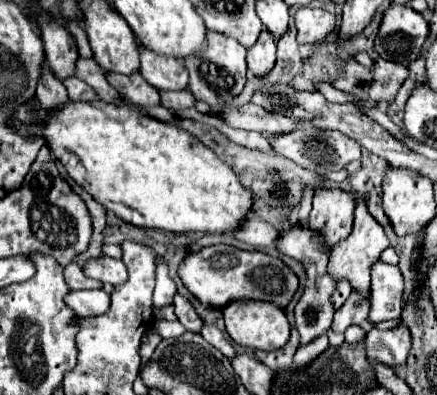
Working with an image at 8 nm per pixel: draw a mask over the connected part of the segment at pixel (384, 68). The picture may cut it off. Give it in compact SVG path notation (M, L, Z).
M375 57L375 67L373 67L373 83L369 89L369 97L373 101L385 101L393 103L399 87L403 81L409 77L409 69L397 63L389 63L383 59Z

